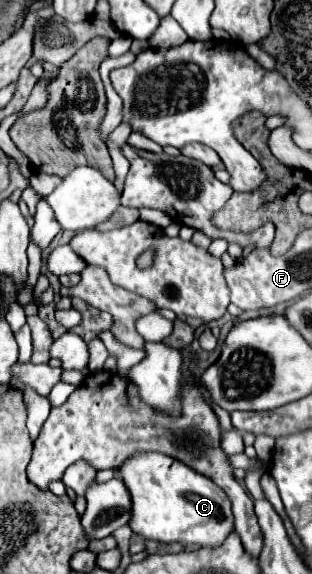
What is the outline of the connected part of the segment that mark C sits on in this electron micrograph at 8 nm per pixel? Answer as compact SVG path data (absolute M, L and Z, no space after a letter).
M158 452L136 454L136 458L130 458L118 474L132 494L130 528L138 536L166 544L180 542L186 546L216 548L234 532L234 514L226 492L184 462Z

